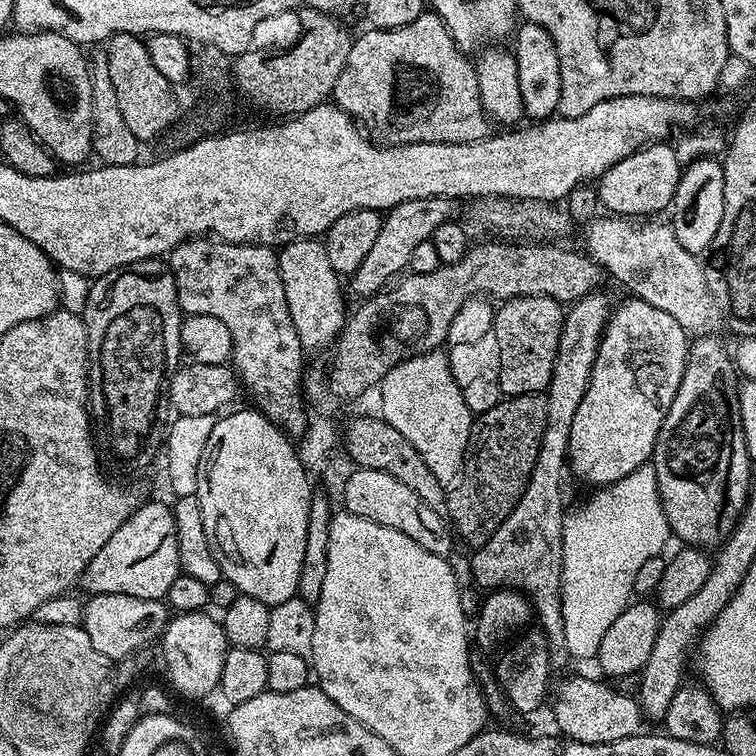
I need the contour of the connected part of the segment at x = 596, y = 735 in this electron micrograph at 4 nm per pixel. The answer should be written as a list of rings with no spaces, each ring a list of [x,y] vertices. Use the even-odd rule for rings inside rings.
[[[572,676],[560,684],[556,692],[556,701],[552,704],[556,715],[556,724],[569,740],[583,744],[609,744],[627,736],[635,736],[641,731],[642,713],[639,703],[596,680],[587,680],[584,676]]]

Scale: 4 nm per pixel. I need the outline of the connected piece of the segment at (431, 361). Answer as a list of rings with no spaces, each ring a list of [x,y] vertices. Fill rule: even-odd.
[[[424,350],[421,356],[409,355],[393,363],[378,385],[382,419],[390,422],[422,459],[434,478],[448,486],[459,477],[465,452],[474,429],[474,413],[468,408],[454,380],[447,355],[440,350]]]

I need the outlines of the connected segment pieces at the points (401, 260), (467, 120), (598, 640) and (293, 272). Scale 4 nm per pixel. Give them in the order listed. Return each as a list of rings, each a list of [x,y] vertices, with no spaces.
[[[431,196],[407,200],[387,209],[380,222],[378,238],[372,243],[366,258],[362,258],[362,266],[358,266],[358,270],[351,273],[353,294],[360,296],[359,298],[374,296],[389,282],[395,281],[408,268],[410,253],[421,242],[432,240],[439,228],[456,216],[456,204],[455,199],[446,196]]]
[[[425,10],[421,16],[414,18],[414,22],[410,22],[410,26],[402,26],[398,30],[382,30],[381,28],[369,27],[367,31],[353,39],[350,54],[346,54],[346,66],[342,66],[342,74],[338,74],[338,82],[331,94],[331,99],[342,111],[347,112],[353,120],[363,125],[365,129],[377,128],[382,135],[389,136],[389,141],[392,144],[425,144],[426,142],[469,144],[475,140],[485,139],[489,135],[488,124],[490,125],[490,117],[484,110],[480,91],[478,90],[475,63],[469,59],[464,49],[459,48],[454,42],[446,22],[435,10]]]
[[[651,463],[643,464],[638,470],[634,470],[630,474],[626,474],[626,478],[622,478],[613,484],[605,484],[595,489],[596,496],[592,496],[584,505],[581,506],[580,512],[569,511],[564,518],[564,565],[561,574],[561,600],[562,600],[562,618],[565,619],[565,636],[566,646],[569,647],[569,654],[572,658],[584,660],[595,657],[598,646],[602,646],[602,638],[606,635],[606,630],[610,630],[610,626],[614,626],[614,622],[618,618],[618,614],[622,614],[624,609],[628,607],[633,599],[634,593],[634,577],[638,575],[639,568],[649,558],[661,555],[665,550],[664,543],[670,540],[670,529],[668,519],[660,505],[660,495],[658,494],[658,484],[656,482],[656,471],[653,470]]]
[[[305,238],[295,240],[292,244],[285,244],[279,249],[280,273],[282,274],[282,290],[286,290],[286,306],[290,310],[290,322],[294,322],[294,330],[300,339],[300,347],[305,350],[311,348],[331,349],[346,323],[344,312],[344,292],[340,289],[341,273],[330,266],[330,257],[326,255],[324,241],[320,238]]]

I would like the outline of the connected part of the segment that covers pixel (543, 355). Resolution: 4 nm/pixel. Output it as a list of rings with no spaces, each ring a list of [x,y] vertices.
[[[519,296],[505,301],[494,315],[501,368],[500,391],[505,397],[537,394],[550,383],[564,317],[563,307],[549,296]]]

